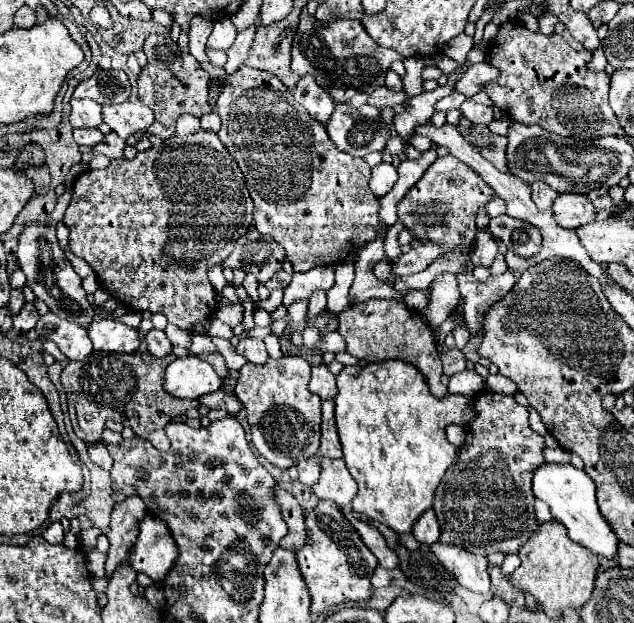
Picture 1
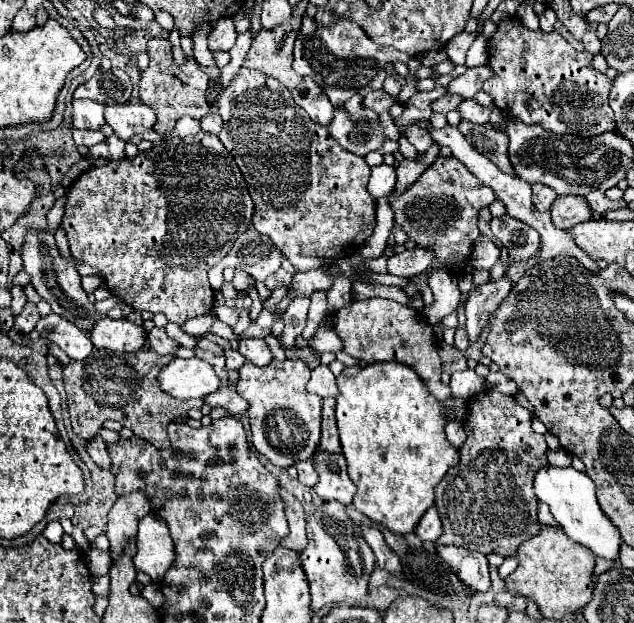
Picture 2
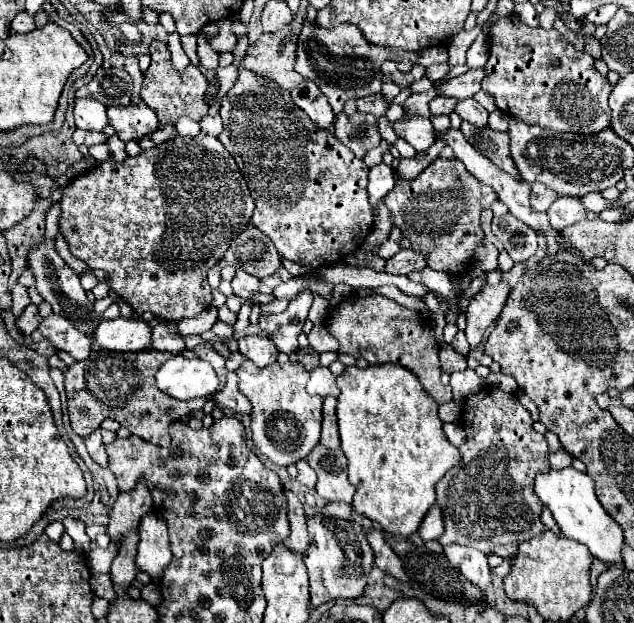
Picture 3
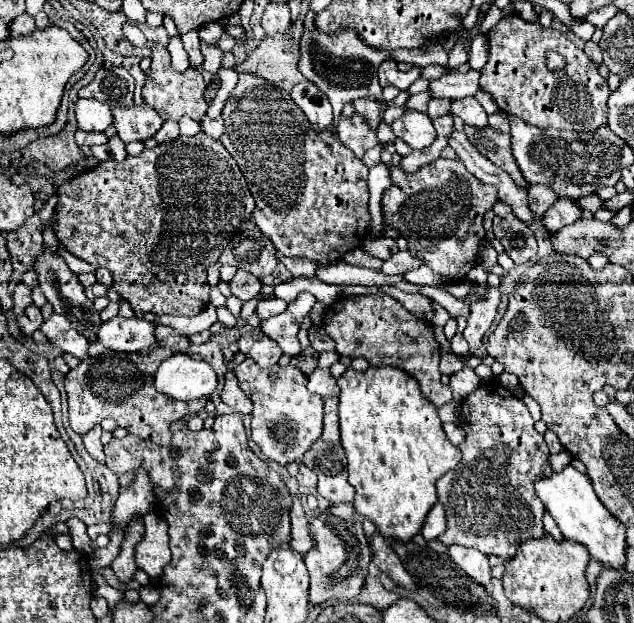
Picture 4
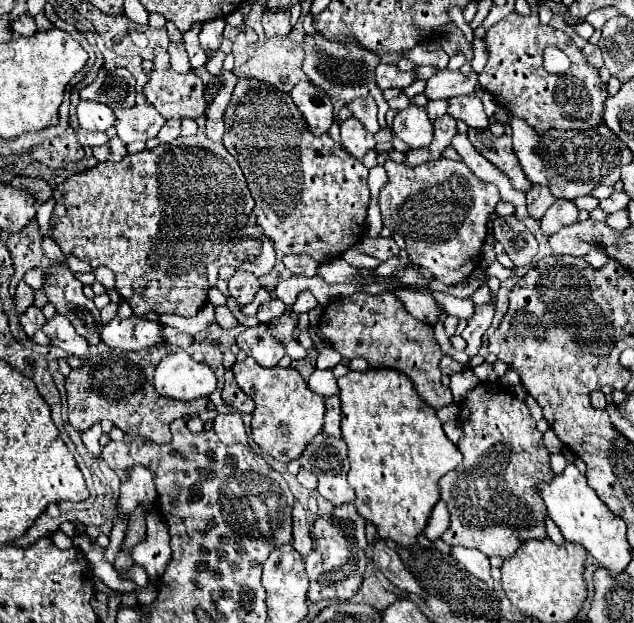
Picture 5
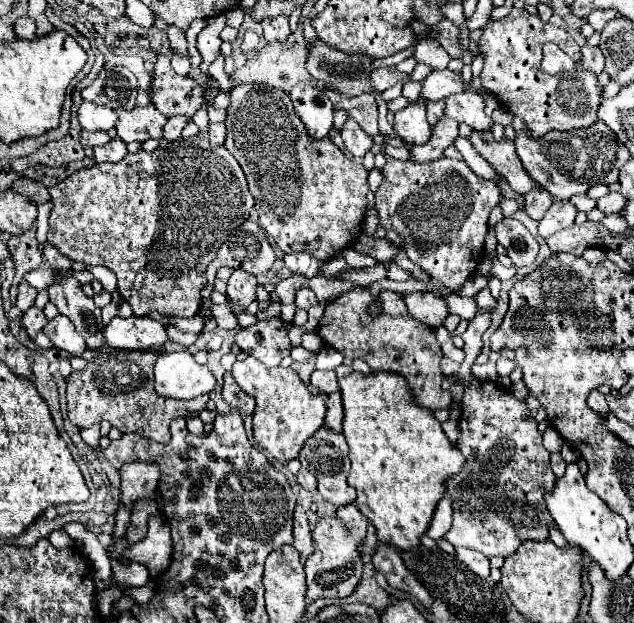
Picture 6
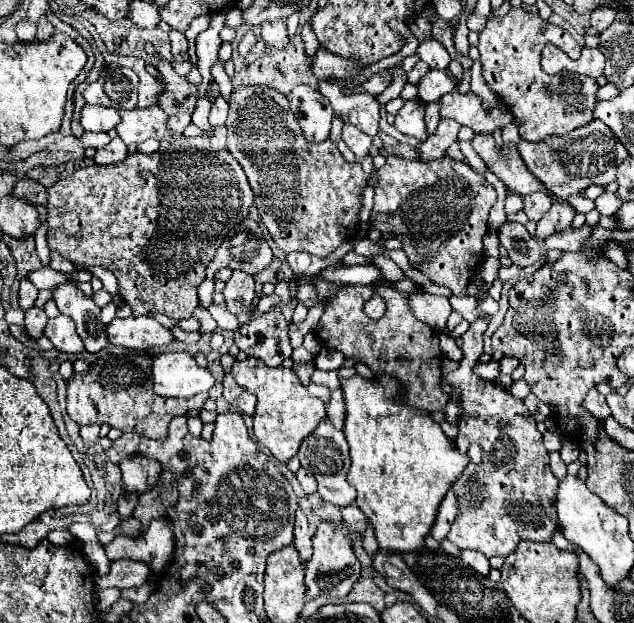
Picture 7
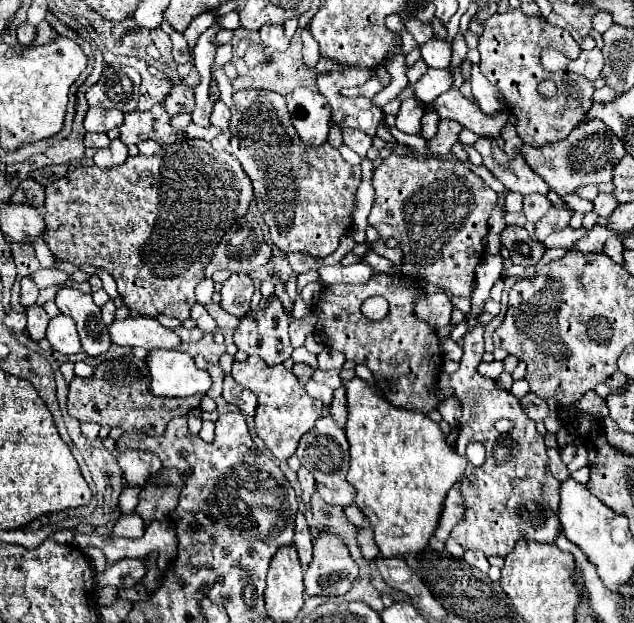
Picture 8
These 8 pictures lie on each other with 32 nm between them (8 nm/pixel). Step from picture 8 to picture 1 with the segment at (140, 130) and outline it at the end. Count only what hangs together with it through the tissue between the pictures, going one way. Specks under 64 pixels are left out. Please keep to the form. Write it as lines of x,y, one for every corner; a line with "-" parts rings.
126,100
118,106
104,106
104,122
122,138
146,130
154,122
154,112
140,100

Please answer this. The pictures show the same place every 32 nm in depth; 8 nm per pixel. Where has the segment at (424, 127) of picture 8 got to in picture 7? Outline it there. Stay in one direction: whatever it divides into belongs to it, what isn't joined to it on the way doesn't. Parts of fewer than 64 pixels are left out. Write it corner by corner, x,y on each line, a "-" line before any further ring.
426,104
426,116
424,116
424,122
426,122
426,132
428,136
434,134
436,126
438,126
438,120
440,120
440,110
436,108
436,104

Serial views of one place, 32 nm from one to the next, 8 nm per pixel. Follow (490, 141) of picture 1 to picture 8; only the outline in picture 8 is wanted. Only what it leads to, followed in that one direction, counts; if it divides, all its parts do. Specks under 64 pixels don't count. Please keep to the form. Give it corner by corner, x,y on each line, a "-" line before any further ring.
478,138
478,142
474,144
474,148
482,154
486,168
504,184
506,190
518,190
520,194
532,194
532,192
540,192
544,196
548,196
550,204
556,208
564,206
563,200
560,200
550,188
548,184
536,174
532,172
532,168
526,164
526,160
522,156
516,156
510,166
500,166
494,158
492,158
492,146
488,138

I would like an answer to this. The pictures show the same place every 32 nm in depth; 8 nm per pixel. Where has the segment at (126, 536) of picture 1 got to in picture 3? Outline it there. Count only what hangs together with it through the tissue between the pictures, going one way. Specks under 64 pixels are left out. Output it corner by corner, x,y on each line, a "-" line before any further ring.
140,480
130,492
120,492
116,504
110,510
108,536
122,540
124,534
134,530
144,514
152,510
152,494
144,480

